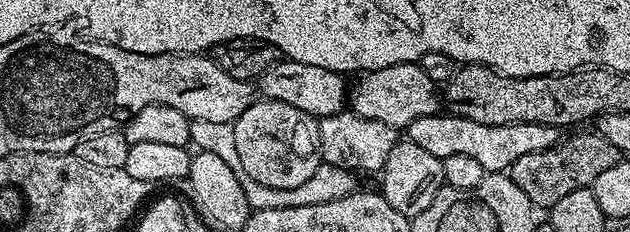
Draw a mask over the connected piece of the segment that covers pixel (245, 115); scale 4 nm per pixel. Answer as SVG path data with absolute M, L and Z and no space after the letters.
M254 100L233 123L233 139L243 172L266 188L299 188L323 161L318 119L279 100Z

